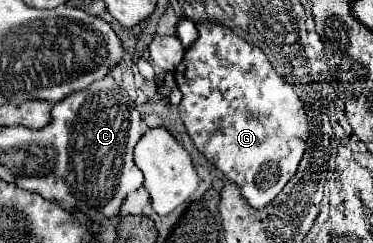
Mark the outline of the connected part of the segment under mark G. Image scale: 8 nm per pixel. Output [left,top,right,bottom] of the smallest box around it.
[174,23,310,209]

